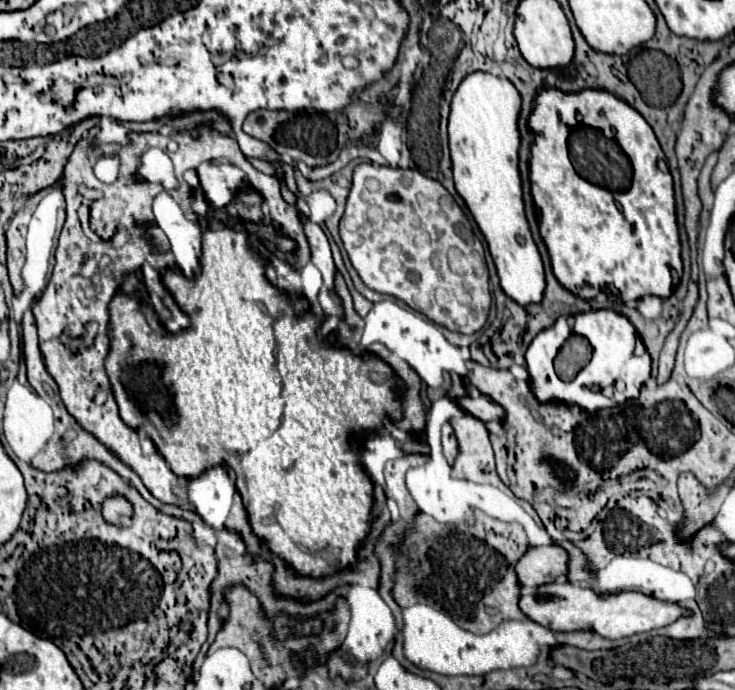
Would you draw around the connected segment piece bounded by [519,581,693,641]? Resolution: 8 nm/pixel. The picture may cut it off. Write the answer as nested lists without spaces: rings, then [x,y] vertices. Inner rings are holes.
[[[549,583],[541,585],[535,593],[523,595],[519,601],[521,611],[535,623],[549,627],[553,631],[595,631],[605,639],[623,639],[637,633],[647,633],[665,625],[675,623],[681,617],[693,615],[691,609],[685,609],[671,601],[661,601],[639,591],[621,591],[609,595],[597,595],[593,589],[583,589],[573,583]]]

